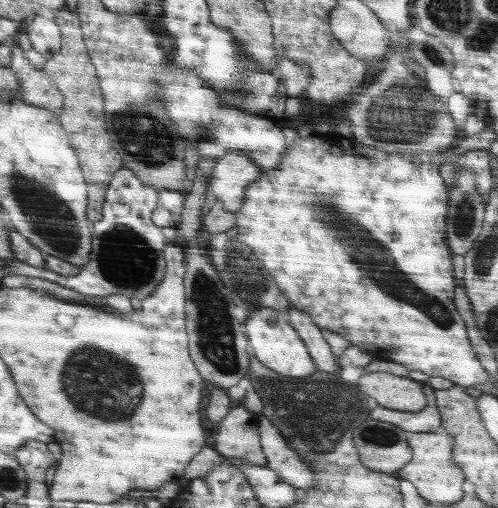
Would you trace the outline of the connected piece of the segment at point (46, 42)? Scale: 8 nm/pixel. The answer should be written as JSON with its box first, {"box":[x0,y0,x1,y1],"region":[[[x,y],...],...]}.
{"box":[23,16,62,60],"region":[[[35,16],[23,27],[32,36],[34,49],[42,51],[48,60],[56,58],[62,52],[62,29],[57,20],[44,16]]]}

